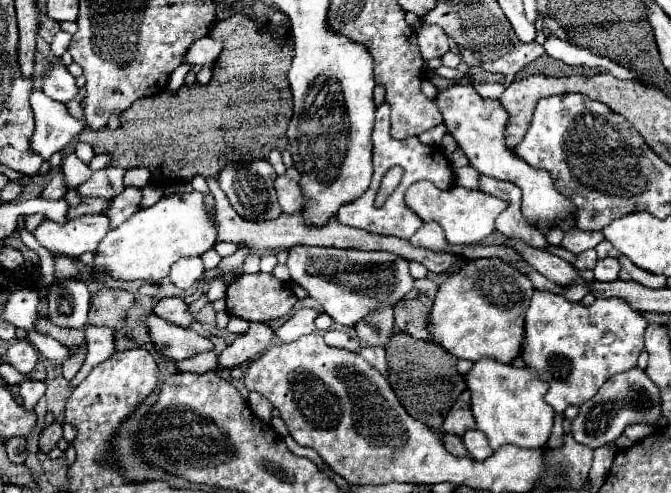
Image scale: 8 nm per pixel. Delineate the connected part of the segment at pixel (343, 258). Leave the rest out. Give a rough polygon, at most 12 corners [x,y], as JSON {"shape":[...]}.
{"shape":[[289,248],[287,268],[325,314],[355,326],[413,288],[389,252]]}

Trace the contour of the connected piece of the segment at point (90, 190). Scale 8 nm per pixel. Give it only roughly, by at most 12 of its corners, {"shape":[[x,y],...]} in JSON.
{"shape":[[126,169],[95,170],[76,190],[110,200],[125,189]]}

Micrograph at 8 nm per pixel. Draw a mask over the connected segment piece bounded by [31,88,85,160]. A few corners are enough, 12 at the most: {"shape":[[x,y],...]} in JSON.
{"shape":[[33,88],[31,148],[43,160],[85,124],[65,104]]}

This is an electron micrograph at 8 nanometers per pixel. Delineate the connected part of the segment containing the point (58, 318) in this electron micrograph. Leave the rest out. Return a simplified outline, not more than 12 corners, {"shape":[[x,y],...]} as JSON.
{"shape":[[63,282],[49,294],[57,326],[87,326],[89,290]]}

